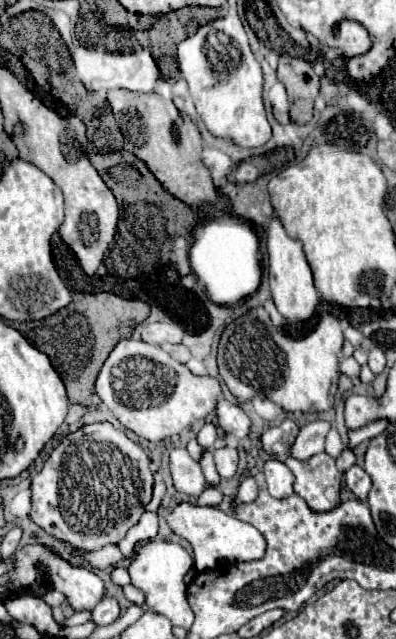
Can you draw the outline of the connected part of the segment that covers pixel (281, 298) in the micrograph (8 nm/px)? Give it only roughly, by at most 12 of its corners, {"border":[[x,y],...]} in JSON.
{"border":[[269,226],[271,298],[287,322],[317,312],[301,242]]}

